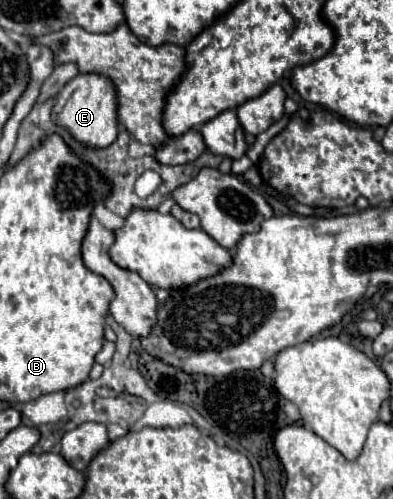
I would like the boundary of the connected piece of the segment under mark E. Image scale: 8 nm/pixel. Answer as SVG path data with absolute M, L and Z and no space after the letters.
M77 74L73 80L65 84L53 104L53 122L63 126L79 144L105 148L115 142L117 138L117 102L115 102L115 88L109 78L101 74Z

